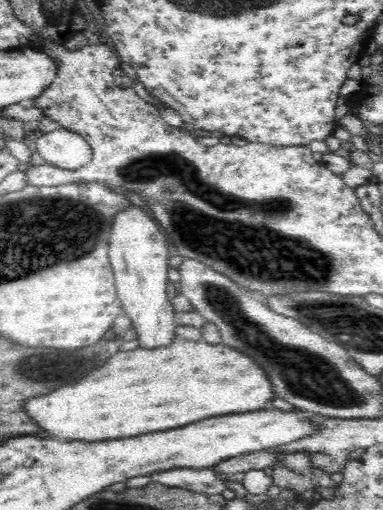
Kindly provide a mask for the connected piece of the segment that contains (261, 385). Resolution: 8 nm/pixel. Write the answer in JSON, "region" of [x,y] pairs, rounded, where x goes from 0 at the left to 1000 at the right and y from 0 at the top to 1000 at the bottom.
{"region":[[[457,661],[436,678],[311,688],[274,710],[274,718],[253,718],[253,725],[211,741],[206,749],[138,765],[133,773],[76,780],[60,788],[60,798],[76,818],[128,849],[128,855],[162,863],[243,867],[460,841],[556,816],[692,804],[708,798],[718,778],[713,751],[692,725],[627,686],[580,671],[548,675],[530,663],[496,669]]]}

